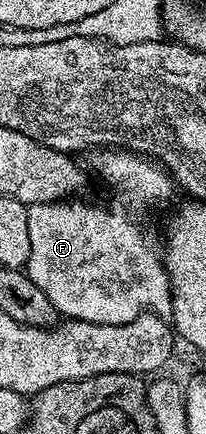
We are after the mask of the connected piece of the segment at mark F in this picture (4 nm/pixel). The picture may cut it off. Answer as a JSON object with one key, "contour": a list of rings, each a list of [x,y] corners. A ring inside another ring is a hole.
{"contour":[[[61,200],[59,202],[43,202],[42,204],[34,204],[28,207],[28,227],[30,228],[30,260],[26,267],[26,273],[30,280],[34,280],[34,284],[38,284],[38,288],[42,288],[42,292],[46,292],[46,296],[50,299],[50,304],[54,304],[57,315],[63,316],[65,319],[71,320],[77,318],[83,322],[94,322],[96,324],[114,324],[121,326],[130,320],[134,320],[145,312],[149,314],[159,314],[168,316],[172,313],[172,289],[170,288],[170,280],[168,273],[164,267],[164,260],[159,249],[152,247],[150,239],[144,235],[142,227],[136,223],[136,218],[123,206],[122,203],[116,202],[107,210],[104,206],[91,206],[88,202],[76,202],[80,200]]]}

